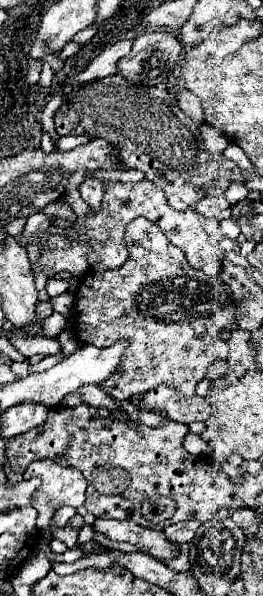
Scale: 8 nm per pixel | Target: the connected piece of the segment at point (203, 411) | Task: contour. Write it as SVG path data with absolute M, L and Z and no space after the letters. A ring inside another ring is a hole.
M166 385L156 387L156 391L146 391L142 395L142 409L166 413L170 419L186 425L194 421L206 421L210 415L210 405L206 403L206 399L198 395L178 397L178 393L174 389L168 389Z

